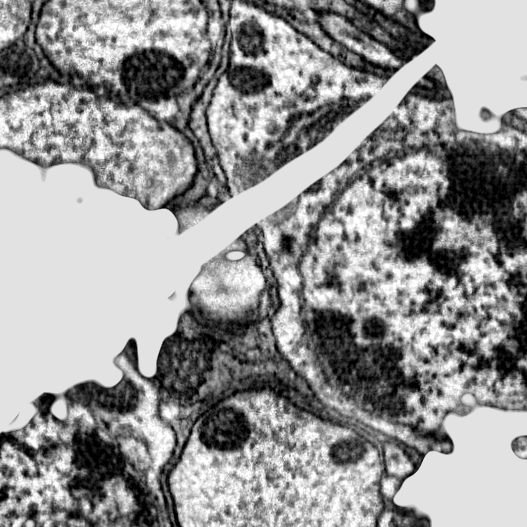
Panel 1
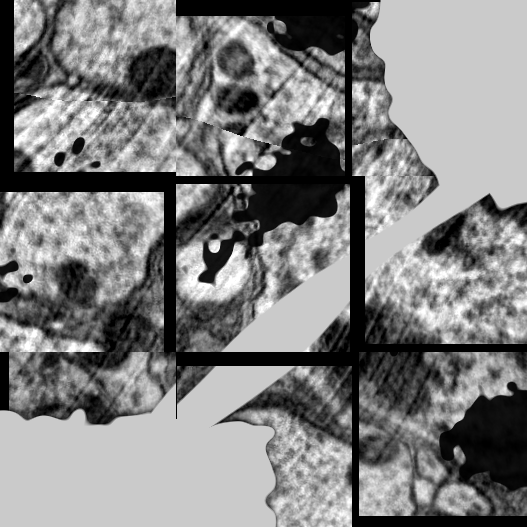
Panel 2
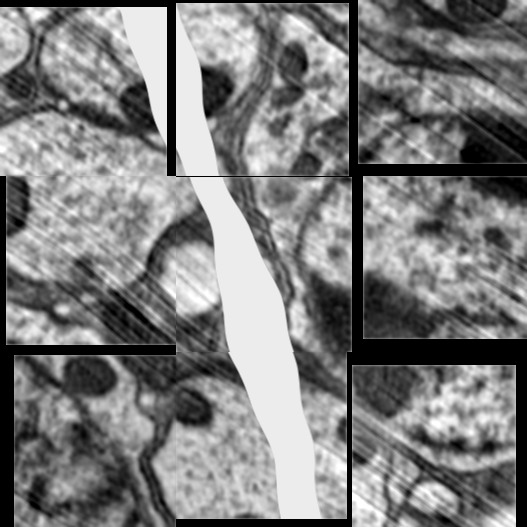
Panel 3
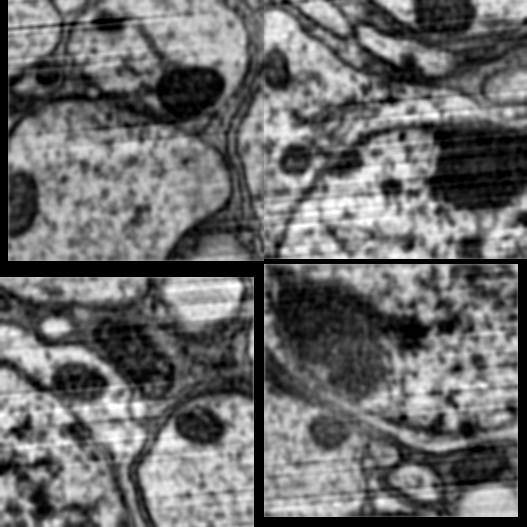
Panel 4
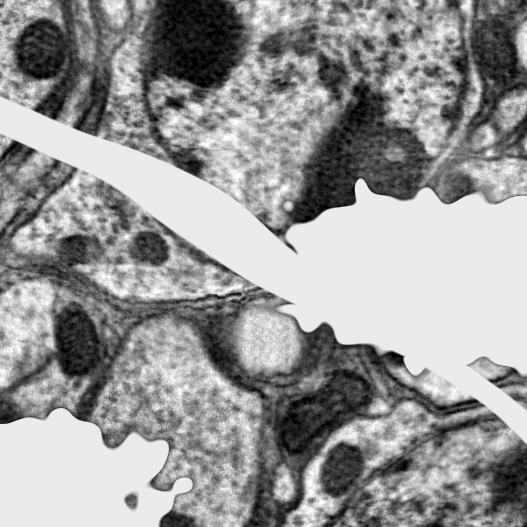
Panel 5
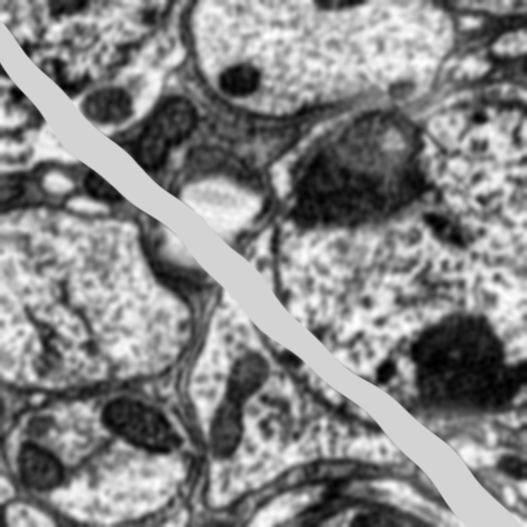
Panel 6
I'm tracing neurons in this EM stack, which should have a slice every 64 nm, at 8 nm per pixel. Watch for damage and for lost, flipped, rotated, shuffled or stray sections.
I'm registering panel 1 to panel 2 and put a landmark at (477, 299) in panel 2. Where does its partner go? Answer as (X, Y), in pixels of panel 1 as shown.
(454, 308)

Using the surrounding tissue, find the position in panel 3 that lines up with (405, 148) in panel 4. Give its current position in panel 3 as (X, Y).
(430, 137)

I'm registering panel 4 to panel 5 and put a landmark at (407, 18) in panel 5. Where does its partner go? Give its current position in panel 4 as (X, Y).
(499, 371)

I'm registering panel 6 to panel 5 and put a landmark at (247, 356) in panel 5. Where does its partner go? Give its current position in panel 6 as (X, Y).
(170, 247)

